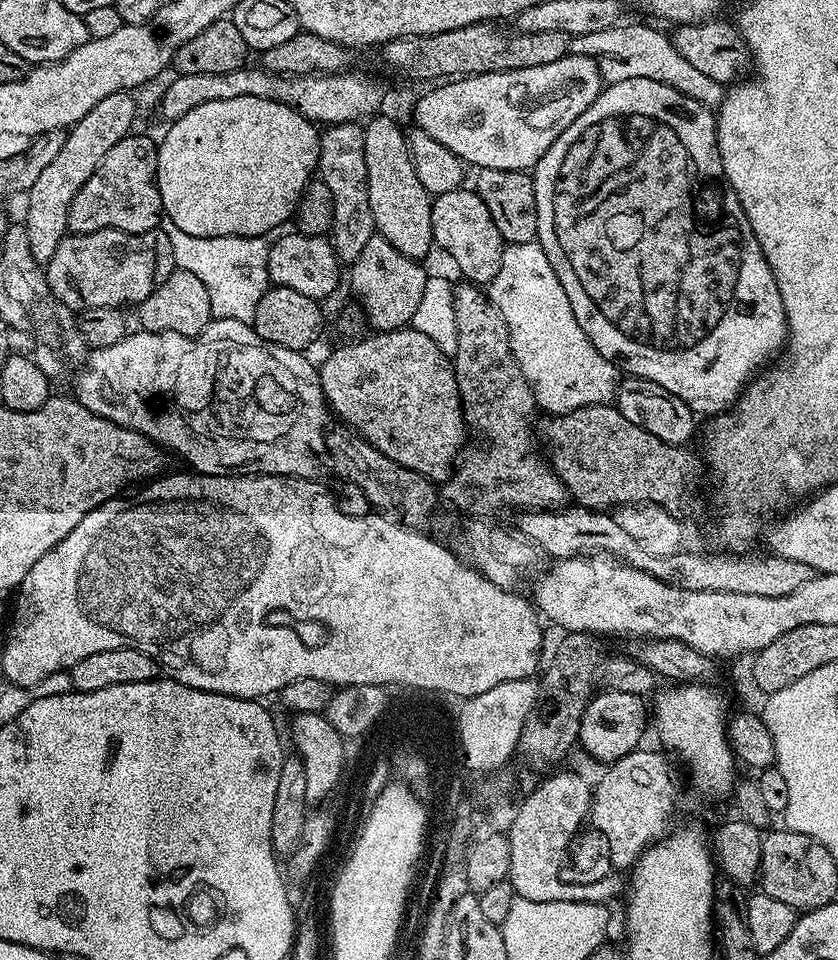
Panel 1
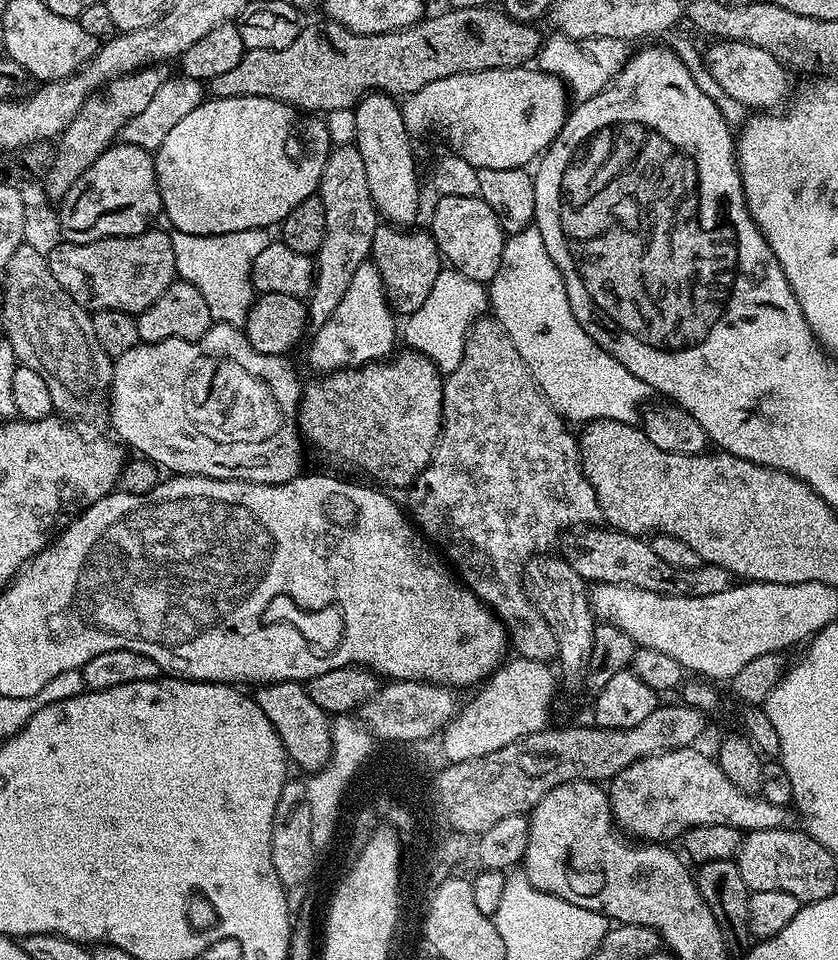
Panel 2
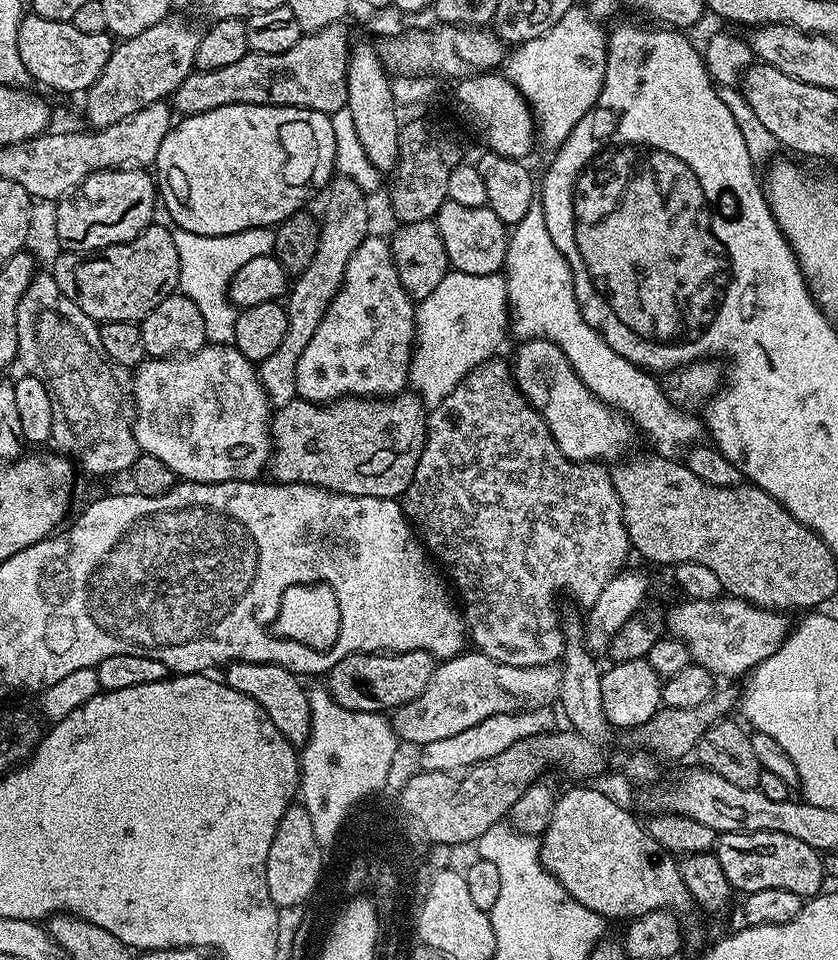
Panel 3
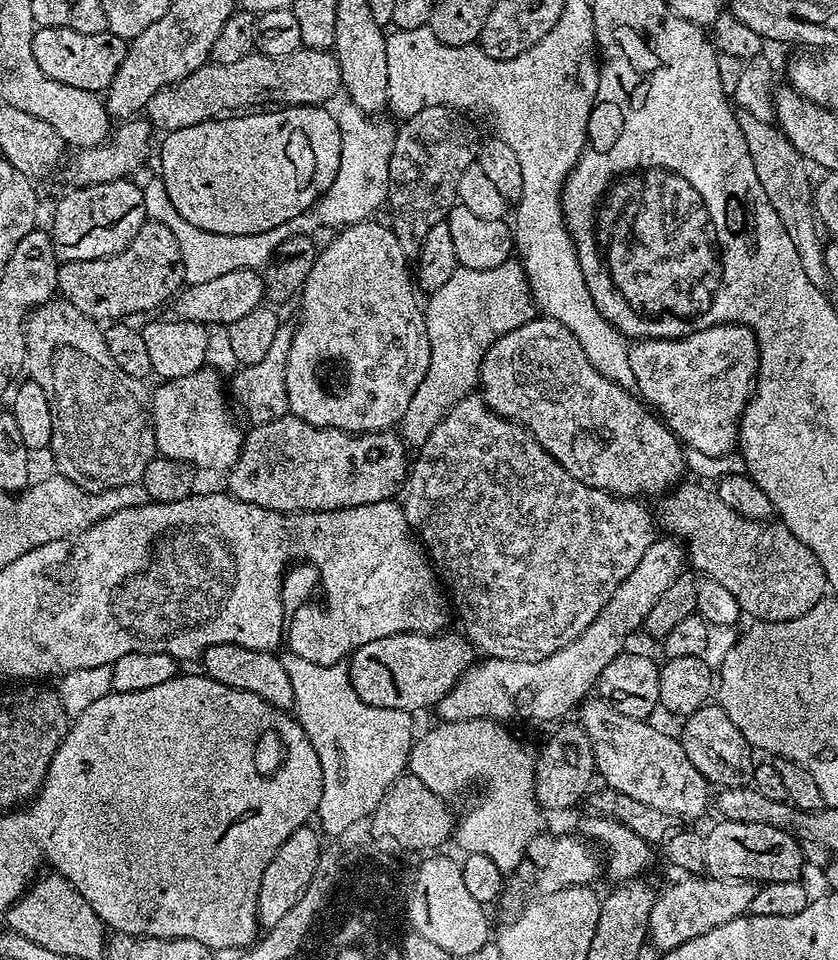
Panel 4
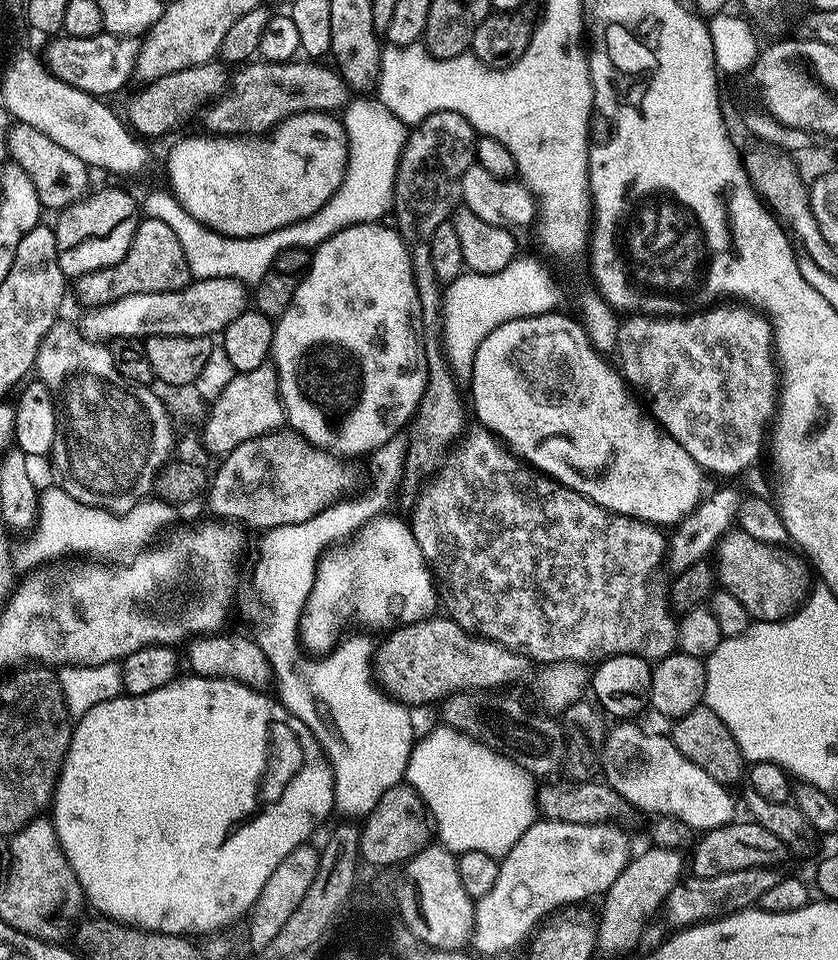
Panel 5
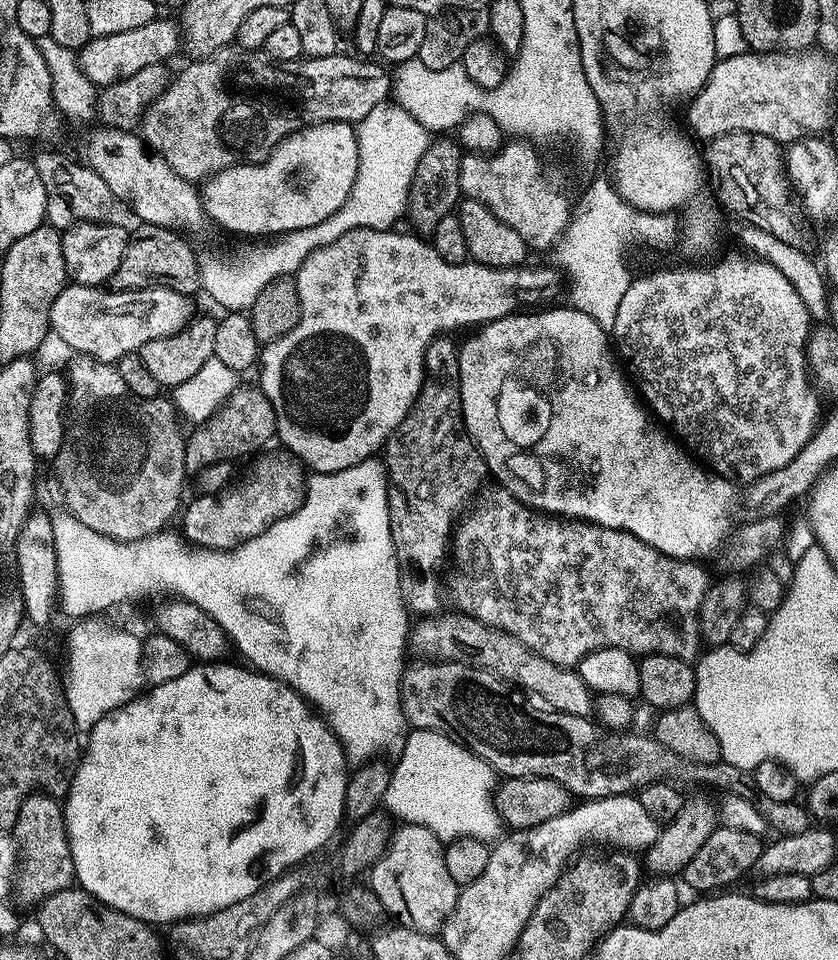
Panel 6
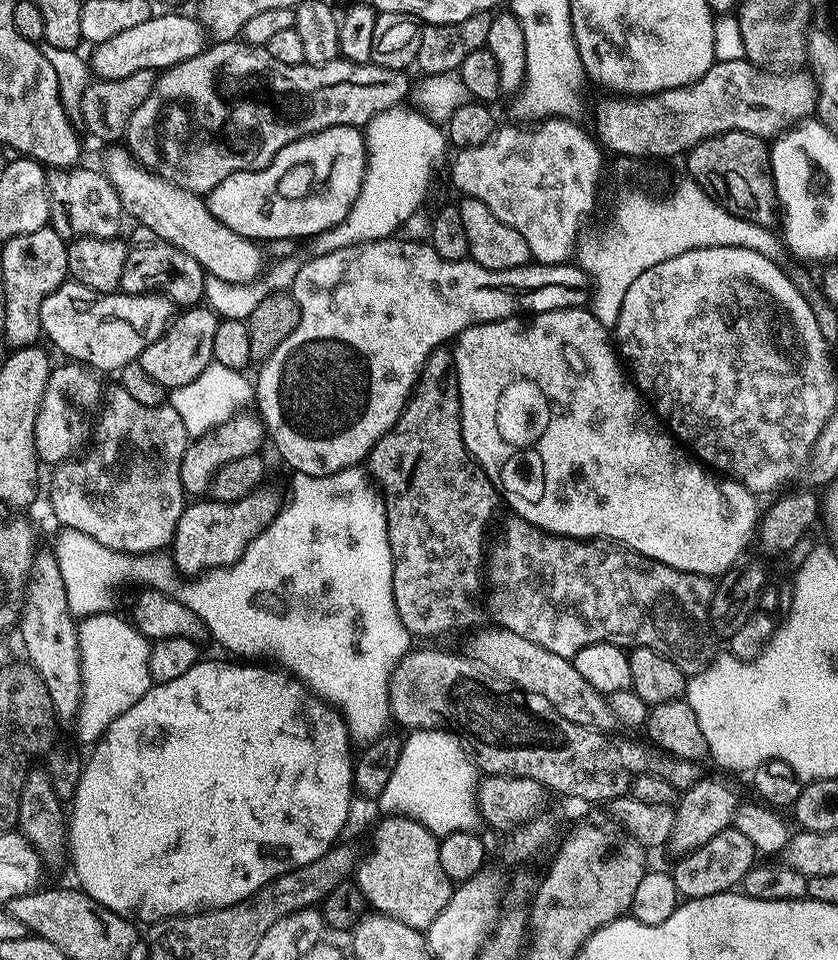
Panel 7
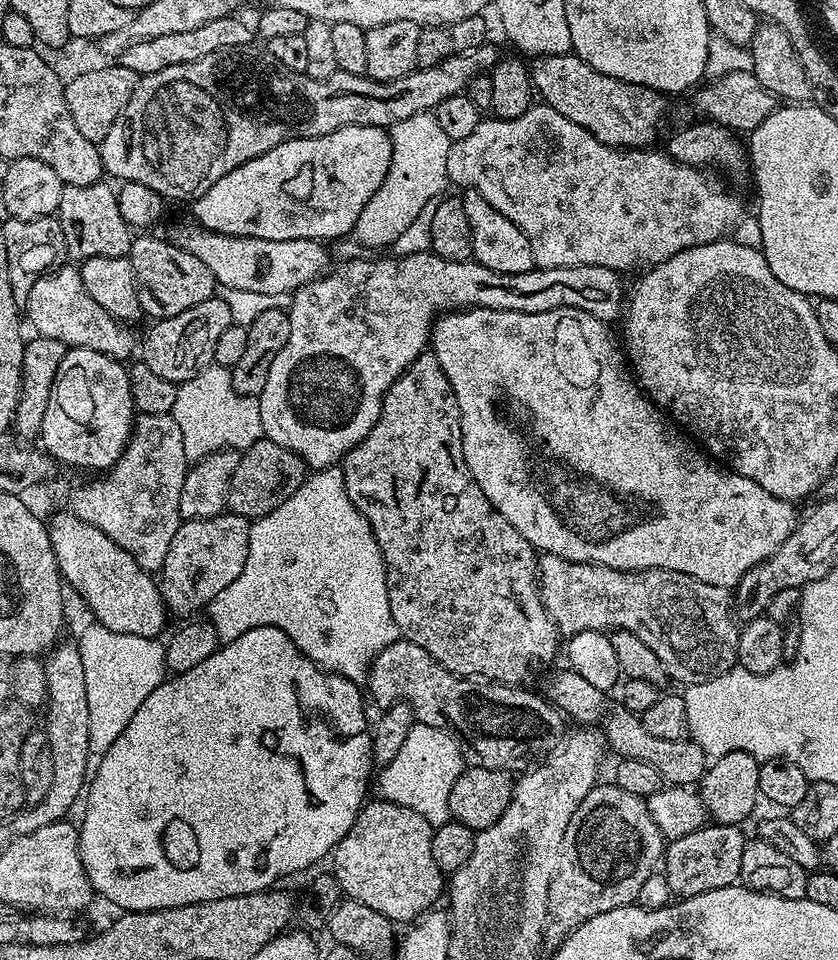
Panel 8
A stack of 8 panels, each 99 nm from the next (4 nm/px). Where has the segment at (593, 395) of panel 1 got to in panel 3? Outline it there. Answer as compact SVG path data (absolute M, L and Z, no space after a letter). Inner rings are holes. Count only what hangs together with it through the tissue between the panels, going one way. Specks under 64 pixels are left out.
M532 203L526 210L526 218L518 222L508 238L502 275L506 282L510 332L521 341L549 340L566 354L570 366L582 378L582 382L603 404L624 413L641 433L656 443L655 451L670 460L680 460L687 449L697 443L702 432L699 419L687 416L668 399L667 392L655 375L634 366L622 354L606 346L606 338L598 334L580 313L578 298L574 294L574 278L562 250L554 246L550 230L546 230L544 209ZM657 380L657 382L656 382ZM644 431L644 432L643 432Z

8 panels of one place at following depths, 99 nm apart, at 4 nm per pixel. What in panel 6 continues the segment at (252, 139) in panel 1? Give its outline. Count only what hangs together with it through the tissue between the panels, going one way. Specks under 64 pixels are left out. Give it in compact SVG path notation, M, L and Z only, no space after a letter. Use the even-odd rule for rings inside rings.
M322 122L321 124L311 124L309 128L298 130L290 134L280 145L268 155L261 164L236 164L233 168L224 168L221 172L215 172L207 177L202 184L202 199L204 202L204 214L209 221L221 224L228 232L241 232L244 238L275 238L285 232L294 230L306 230L306 226L318 226L318 222L330 218L346 198L350 198L350 190L354 186L354 178L358 174L358 142L356 141L356 129L353 125L342 122Z

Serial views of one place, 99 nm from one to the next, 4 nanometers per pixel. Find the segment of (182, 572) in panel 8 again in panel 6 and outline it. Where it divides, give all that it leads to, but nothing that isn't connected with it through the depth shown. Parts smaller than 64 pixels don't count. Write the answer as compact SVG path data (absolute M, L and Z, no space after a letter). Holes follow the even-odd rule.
M279 451L257 455L245 470L244 477L225 488L218 498L200 502L204 504L192 504L189 508L187 505L182 512L182 530L187 539L202 548L227 550L246 543L274 522L297 512L306 493L306 468L291 452Z

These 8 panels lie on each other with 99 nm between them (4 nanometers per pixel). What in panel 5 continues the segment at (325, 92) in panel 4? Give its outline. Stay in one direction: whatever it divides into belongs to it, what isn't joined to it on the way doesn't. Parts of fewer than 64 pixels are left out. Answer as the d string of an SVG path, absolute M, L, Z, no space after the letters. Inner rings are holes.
M220 62L199 64L186 70L178 70L174 74L166 74L157 80L147 81L128 100L127 123L133 133L141 138L148 136L164 136L176 124L179 116L184 116L196 106L203 107L208 101L219 95L227 81L224 74L225 65Z

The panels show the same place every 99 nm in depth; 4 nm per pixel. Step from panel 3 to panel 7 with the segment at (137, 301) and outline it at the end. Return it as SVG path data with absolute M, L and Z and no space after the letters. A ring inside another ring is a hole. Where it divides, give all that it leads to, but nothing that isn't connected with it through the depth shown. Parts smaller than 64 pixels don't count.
M140 228L140 241L129 247L126 266L122 270L122 282L119 291L129 296L147 296L159 294L165 296L176 306L196 306L204 300L205 270L190 254L178 250L170 242L158 238L148 228Z

